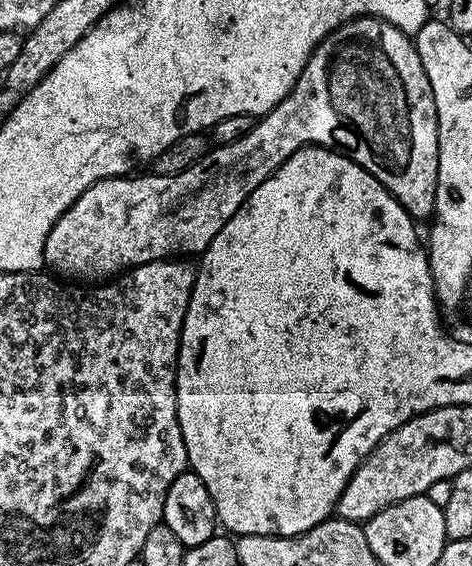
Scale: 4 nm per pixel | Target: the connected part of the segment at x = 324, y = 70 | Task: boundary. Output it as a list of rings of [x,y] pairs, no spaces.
[[[355,18],[352,22],[338,27],[320,41],[318,48],[310,56],[306,68],[300,74],[300,79],[296,81],[296,87],[269,114],[263,115],[253,125],[252,131],[246,136],[242,136],[242,140],[209,149],[208,154],[202,160],[198,160],[198,164],[194,164],[194,168],[186,168],[186,172],[178,172],[174,176],[144,172],[145,174],[141,173],[139,176],[103,178],[102,181],[86,188],[86,192],[82,192],[82,196],[78,196],[78,200],[74,200],[72,207],[56,221],[54,228],[50,228],[50,232],[46,236],[44,266],[53,275],[64,280],[79,280],[84,284],[100,284],[105,280],[115,279],[134,266],[172,260],[177,256],[192,256],[188,254],[203,255],[214,240],[214,236],[218,236],[218,232],[234,216],[236,209],[248,199],[250,192],[254,192],[254,188],[258,188],[258,184],[266,181],[287,158],[294,156],[294,152],[298,152],[303,146],[324,146],[327,150],[336,150],[339,154],[344,154],[362,168],[366,168],[366,172],[375,176],[403,204],[413,219],[431,219],[436,208],[436,189],[438,188],[438,120],[436,119],[434,92],[430,88],[430,80],[426,80],[426,68],[422,68],[422,60],[418,60],[415,41],[398,28],[394,28],[394,24],[383,22],[381,18]]]

